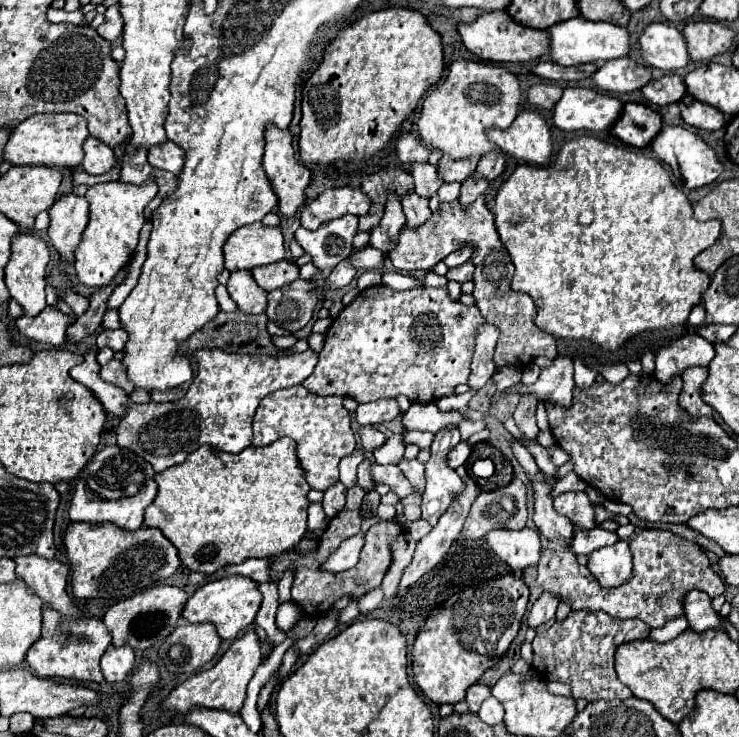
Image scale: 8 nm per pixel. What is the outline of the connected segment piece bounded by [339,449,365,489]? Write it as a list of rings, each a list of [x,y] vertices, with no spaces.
[[[355,449],[353,455],[347,455],[347,459],[341,459],[341,483],[349,489],[357,483],[357,467],[363,463],[365,455],[361,453],[361,449]]]

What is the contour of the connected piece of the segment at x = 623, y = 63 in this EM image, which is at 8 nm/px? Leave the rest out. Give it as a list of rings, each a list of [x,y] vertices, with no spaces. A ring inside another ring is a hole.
[[[619,57],[603,63],[593,75],[593,83],[601,91],[613,91],[613,93],[627,93],[641,89],[647,81],[653,79],[651,67],[639,65],[631,61],[629,57]]]

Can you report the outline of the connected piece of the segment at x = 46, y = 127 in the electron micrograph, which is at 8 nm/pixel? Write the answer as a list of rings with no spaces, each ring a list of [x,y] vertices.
[[[35,113],[21,121],[9,135],[3,159],[13,165],[79,167],[83,161],[83,143],[89,137],[87,121],[77,113]]]

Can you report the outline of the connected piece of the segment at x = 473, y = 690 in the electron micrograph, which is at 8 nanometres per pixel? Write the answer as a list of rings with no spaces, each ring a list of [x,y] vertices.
[[[483,683],[471,685],[467,691],[467,697],[465,697],[465,701],[469,703],[469,711],[479,713],[479,709],[487,697],[491,697],[491,685],[483,685]]]

